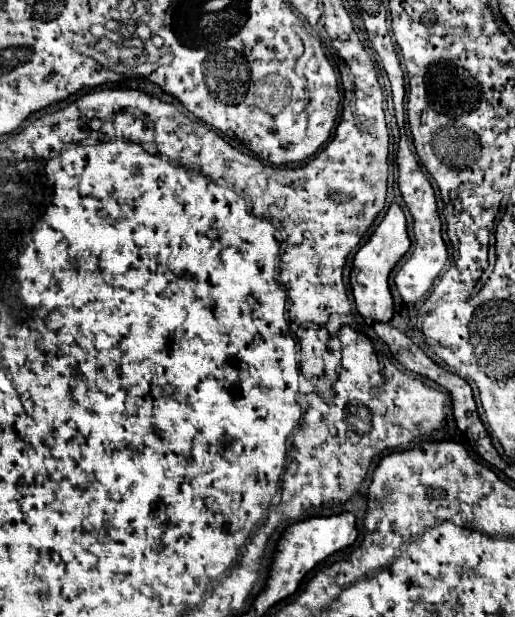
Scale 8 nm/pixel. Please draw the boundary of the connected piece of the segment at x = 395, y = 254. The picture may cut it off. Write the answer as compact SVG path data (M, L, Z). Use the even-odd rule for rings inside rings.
M391 204L375 232L371 234L369 242L363 244L355 258L353 258L353 268L351 268L351 290L355 296L355 304L359 314L365 318L367 324L373 322L389 322L393 316L393 298L389 292L389 272L395 268L395 264L405 256L409 250L411 242L407 236L407 224L405 224L405 214L399 204Z

